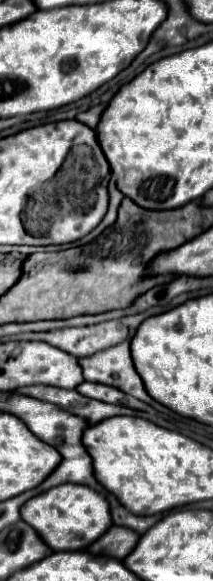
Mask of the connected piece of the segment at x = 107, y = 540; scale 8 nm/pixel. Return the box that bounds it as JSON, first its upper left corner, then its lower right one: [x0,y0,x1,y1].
[88,525,140,559]

